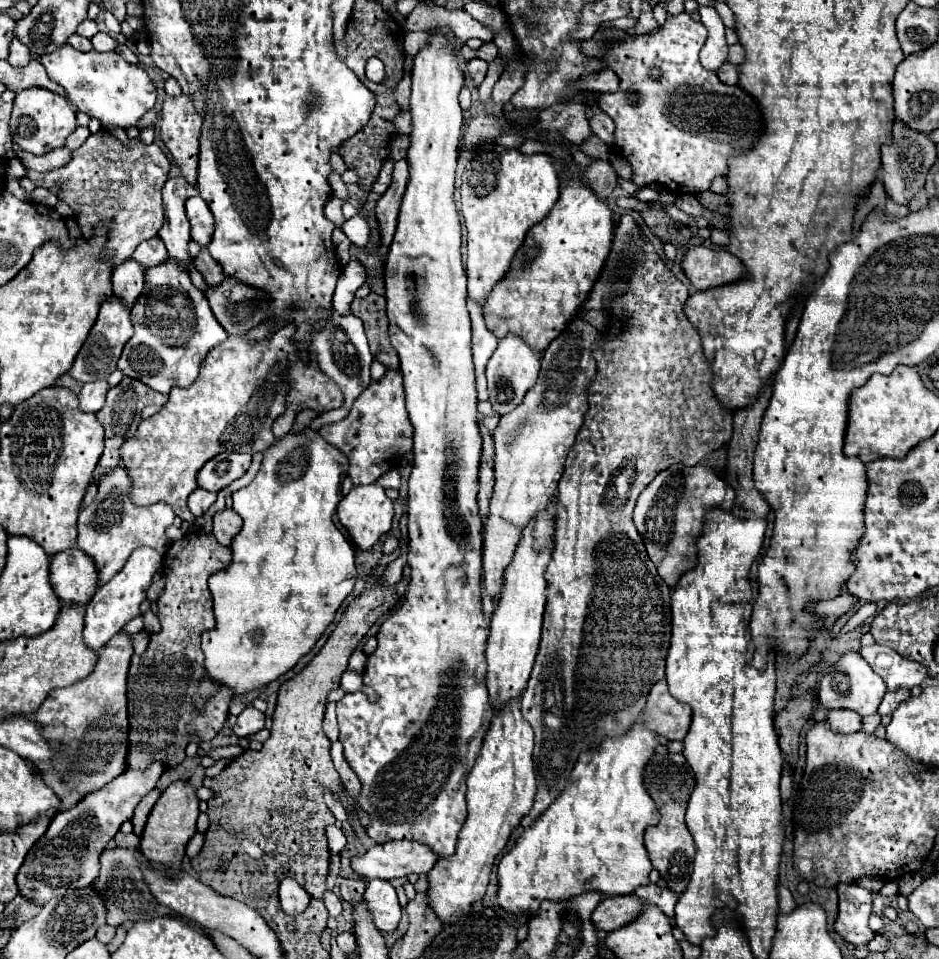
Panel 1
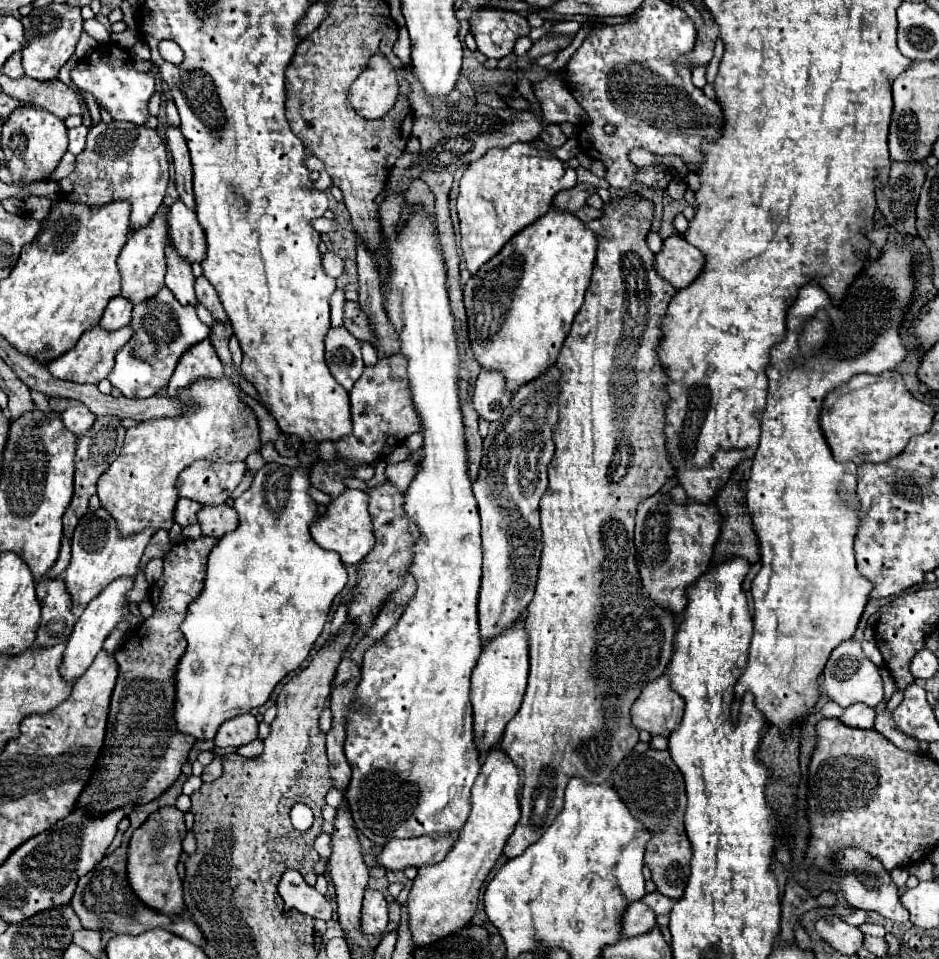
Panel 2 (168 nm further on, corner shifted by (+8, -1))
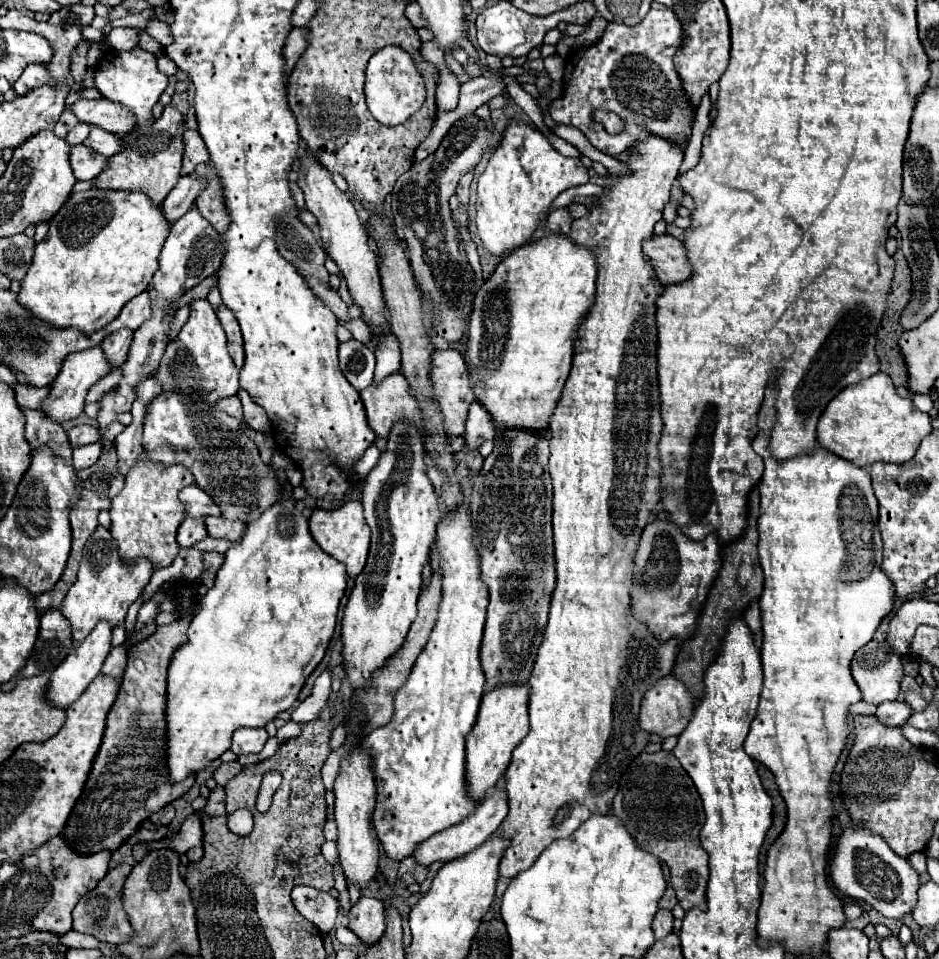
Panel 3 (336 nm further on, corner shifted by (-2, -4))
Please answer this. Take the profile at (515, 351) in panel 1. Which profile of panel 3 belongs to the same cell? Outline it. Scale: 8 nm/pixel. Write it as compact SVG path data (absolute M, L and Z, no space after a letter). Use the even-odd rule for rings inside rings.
M473 401L469 407L467 423L465 423L465 443L471 449L477 449L477 447L481 447L483 441L495 439L495 437L497 437L497 425L495 425L493 417L481 403Z

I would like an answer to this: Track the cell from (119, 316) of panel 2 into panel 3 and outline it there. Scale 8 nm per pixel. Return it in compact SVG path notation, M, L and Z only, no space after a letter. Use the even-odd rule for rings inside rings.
M119 329L119 331L107 335L101 341L101 349L109 357L109 361L113 361L113 369L125 363L129 347L131 347L131 341L133 341L133 331L131 329Z

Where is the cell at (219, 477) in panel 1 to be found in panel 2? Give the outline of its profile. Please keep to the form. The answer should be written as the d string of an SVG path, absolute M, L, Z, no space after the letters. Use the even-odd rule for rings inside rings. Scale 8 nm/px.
M199 460L179 474L177 490L181 498L195 500L203 506L219 506L227 502L245 474L245 462L207 462Z

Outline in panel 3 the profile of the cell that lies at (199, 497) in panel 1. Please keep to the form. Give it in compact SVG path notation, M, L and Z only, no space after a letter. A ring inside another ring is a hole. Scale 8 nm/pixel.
M185 517L185 521L179 525L177 541L181 547L193 547L197 541L203 541L207 537L207 529L201 517Z

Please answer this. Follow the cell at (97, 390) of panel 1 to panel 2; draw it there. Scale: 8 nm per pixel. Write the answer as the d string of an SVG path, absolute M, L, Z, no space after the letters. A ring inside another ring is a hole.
M77 404L77 406L67 408L67 410L61 414L61 418L63 418L63 426L67 426L67 430L75 432L77 438L81 438L81 434L83 434L87 428L91 428L93 422L95 422L95 416L93 416L93 414L89 412L89 408L83 406L83 404Z

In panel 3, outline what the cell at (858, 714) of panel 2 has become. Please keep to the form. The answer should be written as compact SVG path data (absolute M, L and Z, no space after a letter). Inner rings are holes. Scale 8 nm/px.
M893 701L893 703L877 705L875 717L879 719L881 725L903 727L907 723L907 719L911 717L911 713L913 713L913 709L905 701Z

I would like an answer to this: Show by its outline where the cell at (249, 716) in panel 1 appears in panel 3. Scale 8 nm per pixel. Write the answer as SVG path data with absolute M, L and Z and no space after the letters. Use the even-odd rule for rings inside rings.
M241 727L233 733L233 741L231 741L231 751L235 755L241 753L259 753L265 745L265 741L269 739L265 729L255 729L255 727Z

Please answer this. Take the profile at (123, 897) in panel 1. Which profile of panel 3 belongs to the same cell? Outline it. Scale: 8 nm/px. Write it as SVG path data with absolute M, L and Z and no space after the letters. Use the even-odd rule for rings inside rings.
M121 863L117 867L113 867L99 883L95 889L91 889L89 893L85 893L81 897L81 901L77 903L77 907L73 909L73 929L79 933L89 933L93 937L97 937L99 941L107 941L107 943L125 943L133 937L133 927L131 921L123 909L123 885L127 875L131 873L131 865Z

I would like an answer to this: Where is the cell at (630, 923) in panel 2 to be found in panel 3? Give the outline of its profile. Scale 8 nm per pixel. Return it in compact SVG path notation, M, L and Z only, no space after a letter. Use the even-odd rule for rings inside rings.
M667 909L657 911L657 939L667 937L673 931L673 915Z

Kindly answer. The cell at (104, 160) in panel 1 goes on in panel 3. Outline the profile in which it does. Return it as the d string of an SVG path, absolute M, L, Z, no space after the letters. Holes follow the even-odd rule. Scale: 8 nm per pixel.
M167 105L163 115L149 127L137 127L127 135L119 137L123 153L107 157L107 167L93 179L93 187L111 191L141 191L149 195L153 205L161 205L169 191L177 185L181 177L181 157L183 157L183 115L175 107Z

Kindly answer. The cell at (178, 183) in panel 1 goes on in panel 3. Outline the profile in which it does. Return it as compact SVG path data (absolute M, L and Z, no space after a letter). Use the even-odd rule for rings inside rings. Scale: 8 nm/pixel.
M207 299L191 301L189 321L167 345L159 373L161 381L165 381L165 393L149 405L143 423L143 447L153 461L163 461L165 465L183 463L195 475L195 483L217 499L227 519L249 523L273 505L277 497L291 495L291 485L277 493L277 475L259 459L255 443L239 431L243 423L213 409L213 401L237 393L239 369L227 353L225 331Z

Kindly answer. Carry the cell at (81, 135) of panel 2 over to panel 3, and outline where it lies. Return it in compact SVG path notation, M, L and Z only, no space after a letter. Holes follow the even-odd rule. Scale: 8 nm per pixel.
M93 127L93 129L91 129L91 133L89 133L89 137L83 141L83 145L87 145L89 149L93 149L95 153L105 155L105 157L111 157L113 153L117 153L117 151L123 149L121 143L119 143L119 139L117 139L117 135L109 133L109 131L103 131L103 129L99 129L99 127Z

